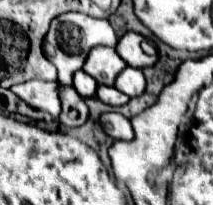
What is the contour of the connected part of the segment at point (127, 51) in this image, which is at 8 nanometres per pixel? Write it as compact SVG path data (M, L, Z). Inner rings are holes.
M127 32L119 44L117 44L117 54L133 68L147 68L157 62L157 56L147 56L141 50L141 40L143 36L137 32Z

